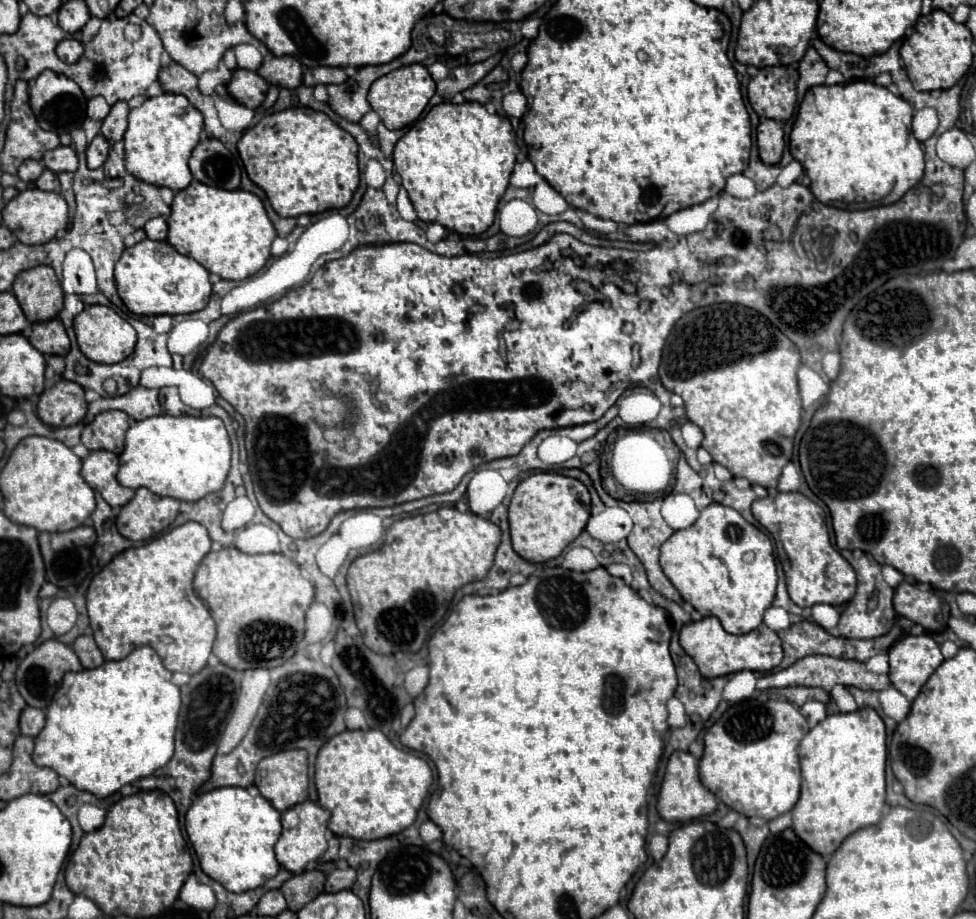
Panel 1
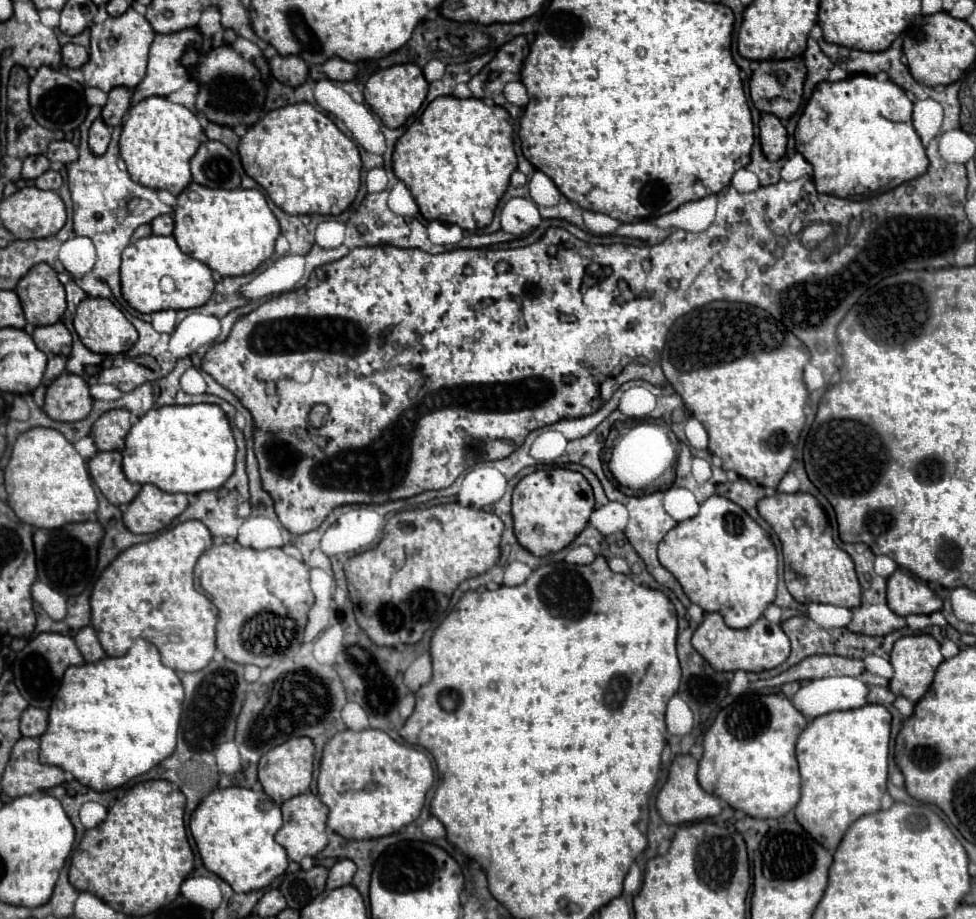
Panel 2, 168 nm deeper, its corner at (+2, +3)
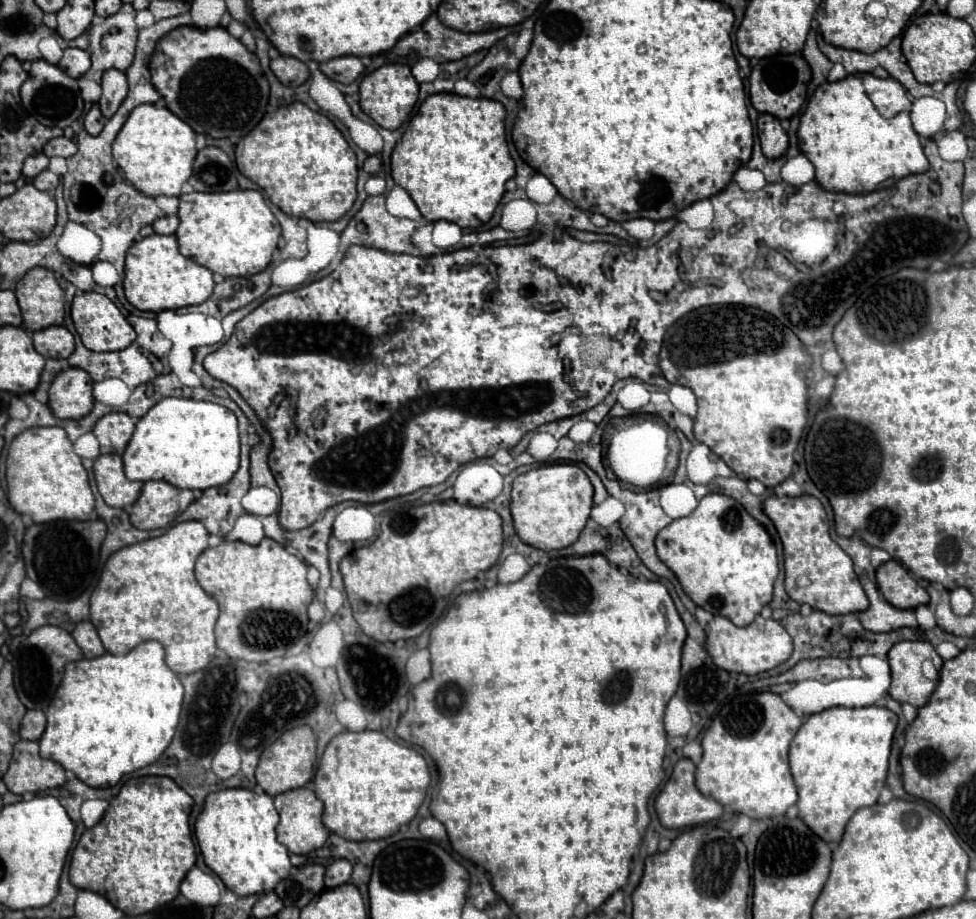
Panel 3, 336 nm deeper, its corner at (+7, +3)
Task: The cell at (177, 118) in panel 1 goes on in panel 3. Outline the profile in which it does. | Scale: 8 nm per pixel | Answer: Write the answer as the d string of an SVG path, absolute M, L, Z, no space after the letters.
M139 105L127 117L123 129L113 141L113 159L125 177L147 197L181 195L183 183L191 177L193 161L197 155L195 133L177 115L165 107Z

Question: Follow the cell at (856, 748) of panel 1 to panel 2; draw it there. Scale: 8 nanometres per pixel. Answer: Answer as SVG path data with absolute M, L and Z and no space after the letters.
M868 703L858 709L820 715L798 737L802 797L796 805L796 819L830 853L836 851L842 835L858 817L880 811L888 777L890 721L886 707Z

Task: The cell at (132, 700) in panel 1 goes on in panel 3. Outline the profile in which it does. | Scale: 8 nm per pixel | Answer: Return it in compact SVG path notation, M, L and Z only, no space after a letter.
M145 641L127 655L105 653L95 659L79 659L65 665L65 675L47 709L47 729L39 739L41 757L49 757L73 771L91 787L113 787L137 769L161 757L175 735L183 703L183 685L165 665L165 651L159 641Z

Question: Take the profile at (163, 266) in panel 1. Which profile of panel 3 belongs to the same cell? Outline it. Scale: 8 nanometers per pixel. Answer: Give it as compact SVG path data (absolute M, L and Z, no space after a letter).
M151 235L137 241L125 261L123 289L129 303L141 311L165 311L203 303L213 293L213 273L179 253L175 235Z

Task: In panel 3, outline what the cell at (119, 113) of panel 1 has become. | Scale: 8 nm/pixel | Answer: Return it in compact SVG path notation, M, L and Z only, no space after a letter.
M107 69L103 73L101 87L103 87L103 95L99 99L99 107L103 115L109 119L119 109L121 101L127 95L127 77L119 69Z

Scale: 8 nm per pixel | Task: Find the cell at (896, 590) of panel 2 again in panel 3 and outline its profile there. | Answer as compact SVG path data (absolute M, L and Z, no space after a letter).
M895 559L877 569L877 587L883 597L899 609L915 609L917 605L925 605L929 601L927 591Z

